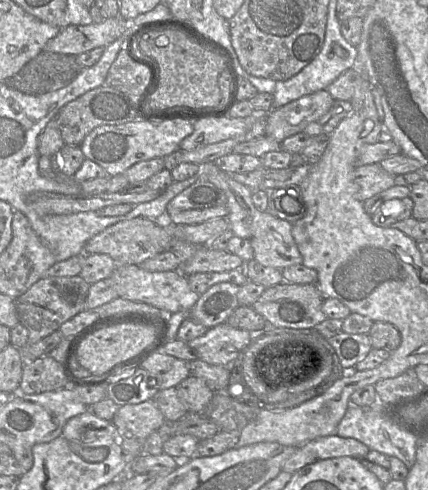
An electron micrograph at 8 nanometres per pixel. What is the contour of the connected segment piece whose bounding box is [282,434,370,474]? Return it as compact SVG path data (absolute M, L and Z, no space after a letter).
M336 434L320 437L298 447L284 462L282 471L294 474L309 464L331 458L362 459L369 451L365 444L353 438L343 438Z

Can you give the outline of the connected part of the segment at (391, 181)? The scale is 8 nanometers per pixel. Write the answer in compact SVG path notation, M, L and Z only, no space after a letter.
M379 163L360 165L355 178L358 185L357 199L364 201L395 185L395 176L384 170Z

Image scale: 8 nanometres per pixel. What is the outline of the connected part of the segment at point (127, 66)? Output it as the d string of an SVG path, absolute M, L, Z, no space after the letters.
M122 49L112 63L105 85L124 93L133 104L143 101L155 80L154 72L137 63L128 51Z

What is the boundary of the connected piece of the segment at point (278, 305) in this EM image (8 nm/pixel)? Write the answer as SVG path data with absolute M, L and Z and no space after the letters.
M282 282L281 284L266 288L252 307L272 326L306 330L315 329L318 324L327 318L322 309L323 300L324 298L317 285Z

